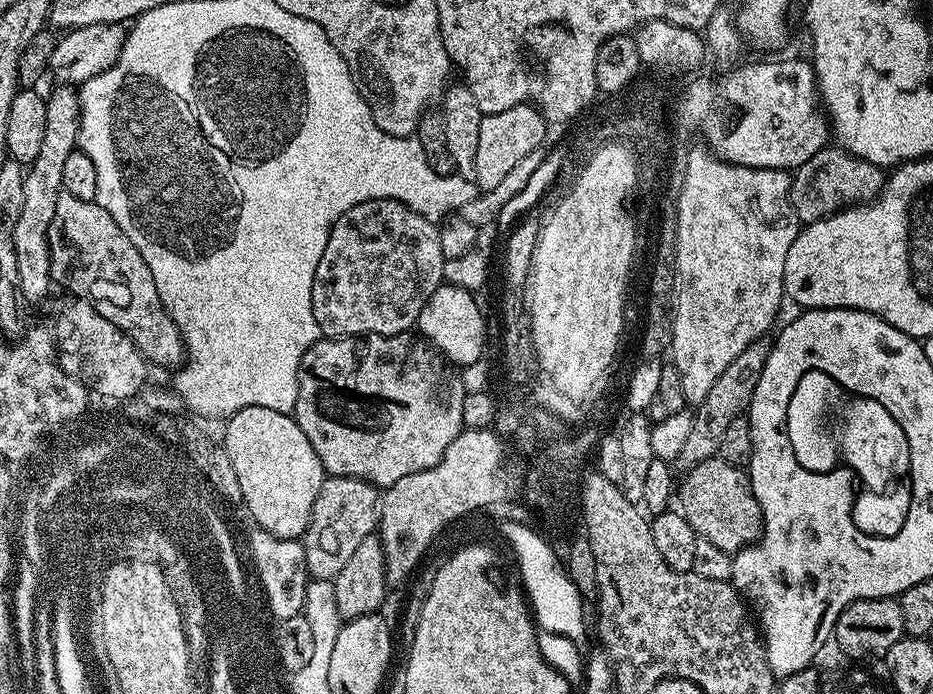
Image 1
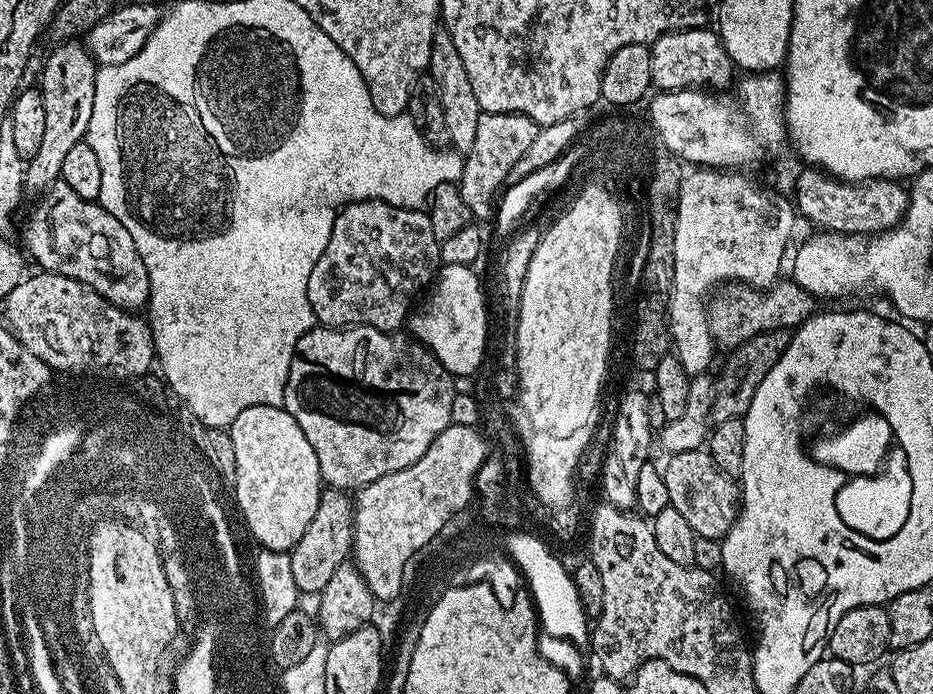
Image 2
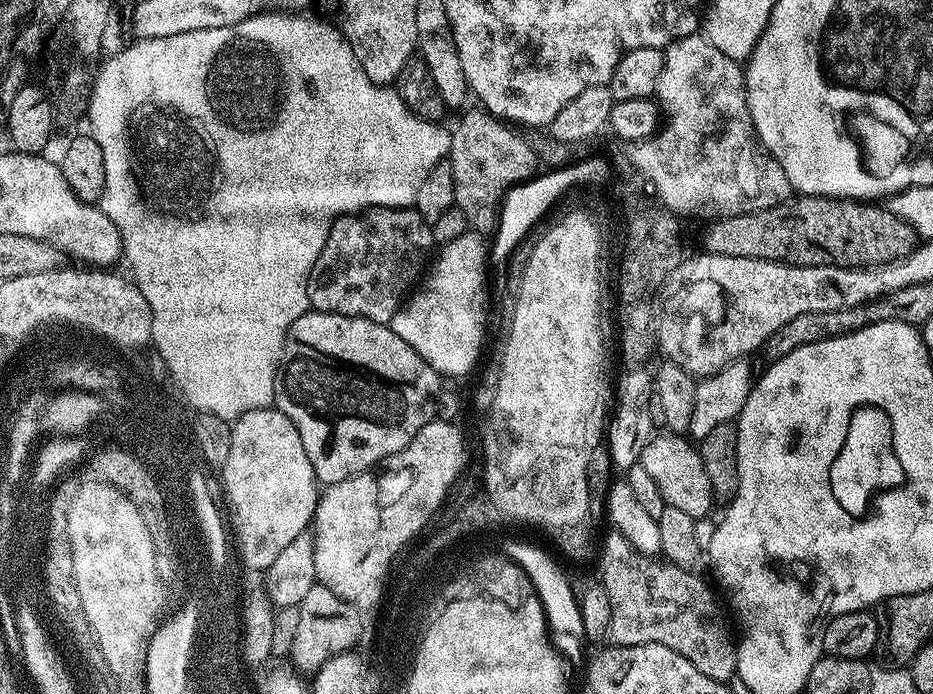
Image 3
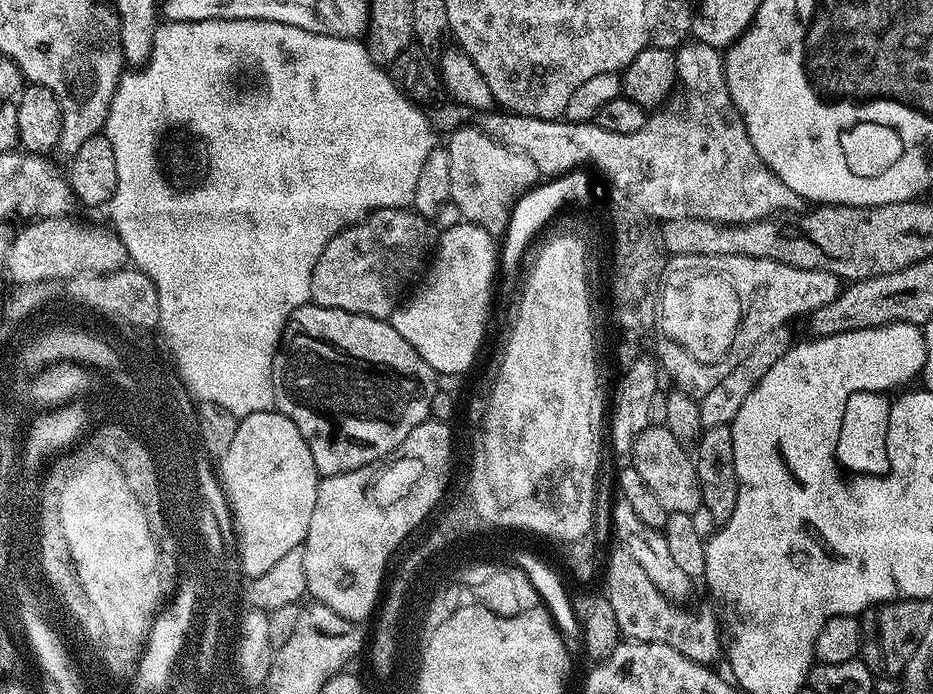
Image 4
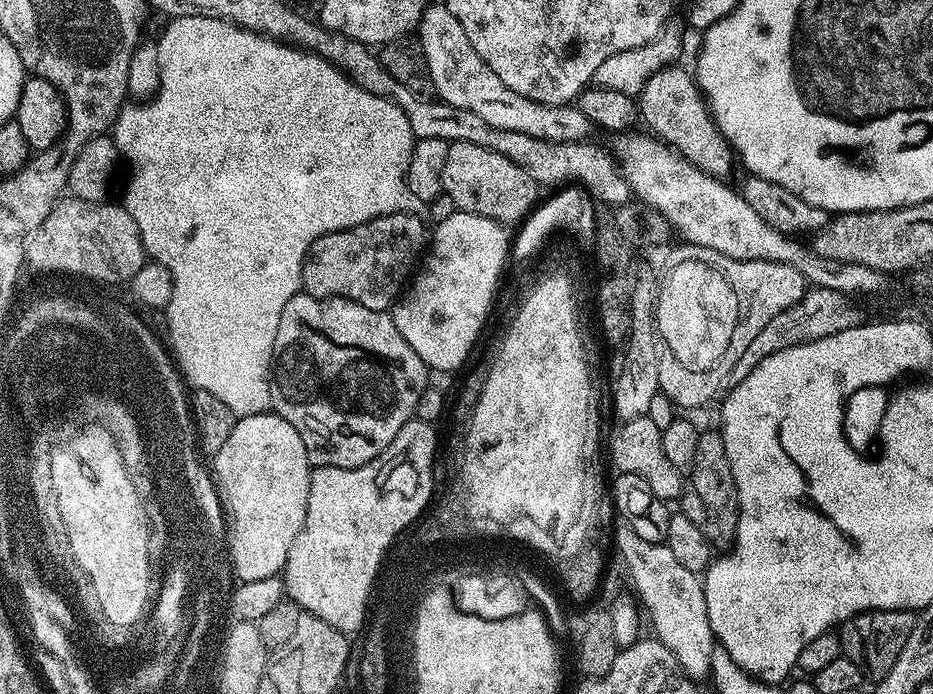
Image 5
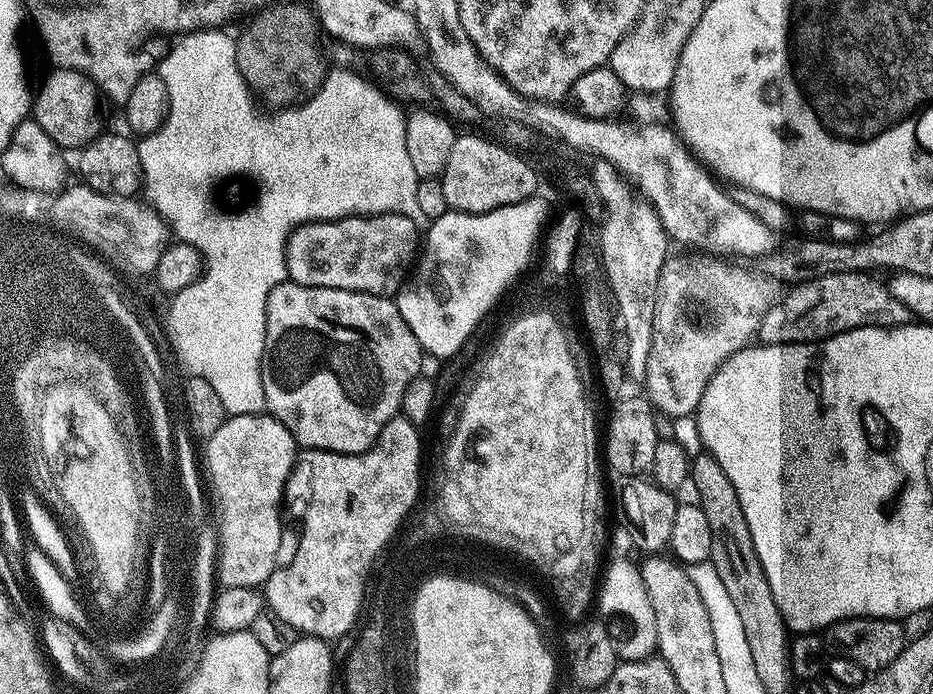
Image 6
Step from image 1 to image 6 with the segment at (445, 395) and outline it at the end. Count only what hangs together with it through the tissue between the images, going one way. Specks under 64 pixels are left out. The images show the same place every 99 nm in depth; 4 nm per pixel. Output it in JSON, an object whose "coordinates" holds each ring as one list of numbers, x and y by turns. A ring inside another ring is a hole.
{"coordinates":[[285,282,274,286,274,290,268,295,264,361,260,364,264,403,267,411,285,424,301,449,314,452,337,452,338,454,362,454,376,445,376,439,379,438,380,431,384,429,386,422,390,422,390,418,394,418,400,412,402,398,406,394,410,382,414,382,414,378,420,375,421,353,422,349,418,338,414,338,410,326,406,326,406,318,402,318,402,314,398,314,395,299,354,290,319,288,318,286,302,286]]}

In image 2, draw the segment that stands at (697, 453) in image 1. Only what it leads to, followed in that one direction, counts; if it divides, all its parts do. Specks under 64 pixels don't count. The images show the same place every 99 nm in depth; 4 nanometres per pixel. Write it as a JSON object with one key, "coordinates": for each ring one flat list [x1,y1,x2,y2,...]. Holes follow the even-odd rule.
{"coordinates":[[775,328,766,330,762,334,754,334,746,342,742,342,736,348,727,353,728,361,724,364,724,369,714,380,714,391,712,394,712,411,710,420,712,424,726,422,726,418,742,418,750,410,750,402,754,398,754,390,762,386,762,378,770,374,774,362,782,358,786,346,790,346,792,332,786,328]]}

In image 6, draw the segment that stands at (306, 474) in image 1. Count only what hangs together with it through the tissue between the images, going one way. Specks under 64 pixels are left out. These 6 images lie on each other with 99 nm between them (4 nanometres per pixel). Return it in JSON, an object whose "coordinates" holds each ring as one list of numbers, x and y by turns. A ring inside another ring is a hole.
{"coordinates":[[257,414,254,416,233,416,229,415,218,430,214,430,213,436,210,437,203,445,204,460,208,463,208,480,212,483,211,499,216,499,220,503,220,520,219,527,219,555,218,555,218,580,226,588,260,588,267,585,268,579,278,567,276,559,280,556,280,543,284,540,284,528,280,525,280,503,285,503,285,489,288,487,289,477,292,475,292,469,296,467,298,459,298,445,296,439,289,432,283,422,276,419,271,414]]}

